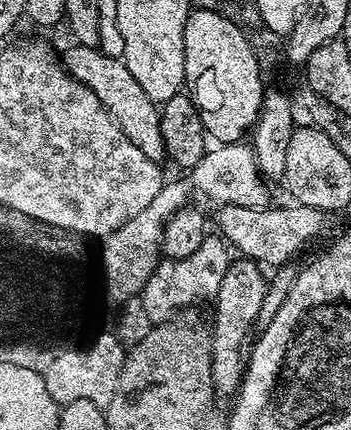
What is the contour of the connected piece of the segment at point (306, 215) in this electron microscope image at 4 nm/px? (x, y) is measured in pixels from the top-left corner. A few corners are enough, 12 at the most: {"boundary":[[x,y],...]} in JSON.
{"boundary":[[224,204],[215,220],[234,251],[287,266],[319,236],[324,213]]}

